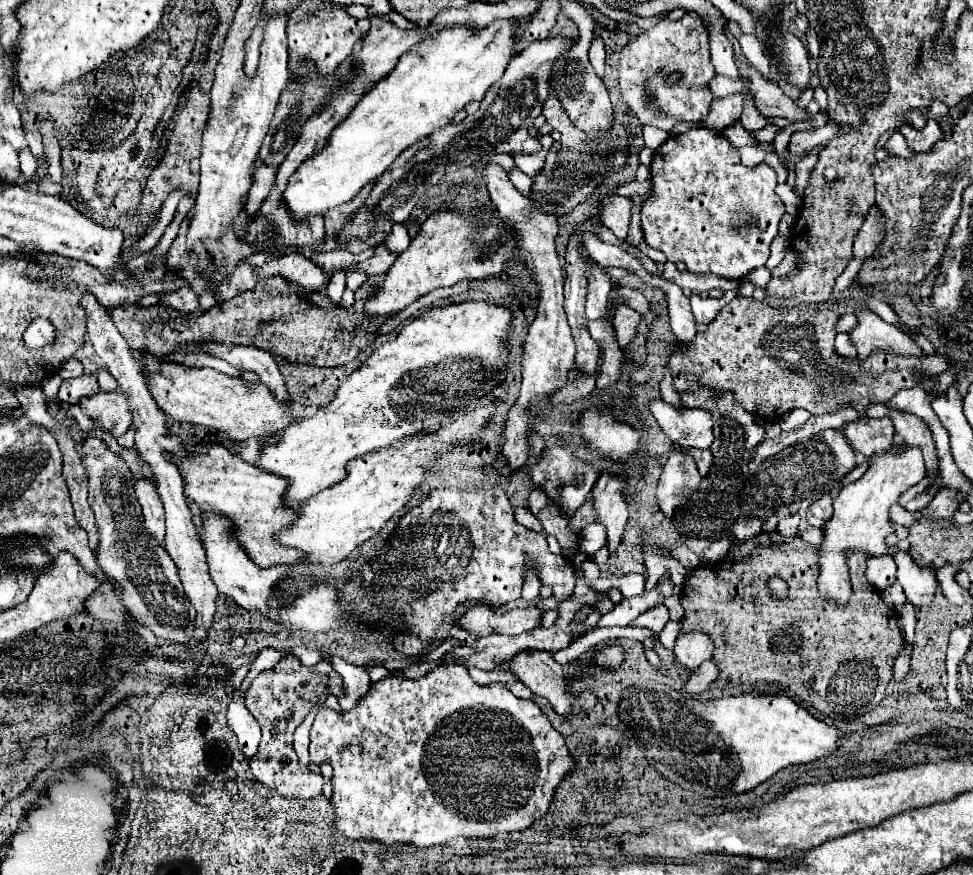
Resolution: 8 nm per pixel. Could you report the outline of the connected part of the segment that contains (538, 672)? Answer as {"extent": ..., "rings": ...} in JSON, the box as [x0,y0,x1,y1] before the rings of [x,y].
{"extent":[505,651,597,715],"rings":[[[521,651],[519,655],[515,655],[505,665],[519,677],[519,681],[522,681],[531,689],[531,693],[549,699],[549,703],[555,707],[555,711],[559,715],[569,715],[571,711],[575,711],[575,713],[587,711],[587,709],[593,709],[595,703],[597,703],[597,697],[591,695],[589,691],[581,693],[579,697],[575,697],[575,695],[569,693],[567,683],[565,683],[565,677],[561,675],[561,669],[563,667],[553,659],[553,653],[549,653],[549,651]]]}

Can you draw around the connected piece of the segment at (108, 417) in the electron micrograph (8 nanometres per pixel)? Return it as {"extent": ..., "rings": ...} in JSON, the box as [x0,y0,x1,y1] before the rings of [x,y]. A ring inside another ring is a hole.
{"extent":[83,391,131,437],"rings":[[[99,391],[83,403],[87,417],[95,419],[103,431],[111,431],[113,437],[123,435],[131,427],[131,411],[121,391]]]}

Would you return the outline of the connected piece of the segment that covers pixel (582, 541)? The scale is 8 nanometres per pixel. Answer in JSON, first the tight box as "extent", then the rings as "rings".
{"extent":[579,523,607,555],"rings":[[[601,523],[587,525],[579,535],[579,551],[585,555],[593,555],[607,543],[607,533]]]}

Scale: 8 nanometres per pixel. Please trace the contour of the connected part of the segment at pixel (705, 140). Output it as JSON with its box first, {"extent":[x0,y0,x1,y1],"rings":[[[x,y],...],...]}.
{"extent":[641,129,785,279],"rings":[[[691,129],[681,135],[671,135],[653,155],[651,163],[653,195],[643,201],[641,227],[649,247],[659,249],[669,261],[683,261],[691,273],[715,273],[725,279],[743,279],[769,259],[771,241],[777,237],[779,221],[785,205],[775,193],[777,175],[769,165],[755,169],[739,163],[739,151],[715,129]]]}

